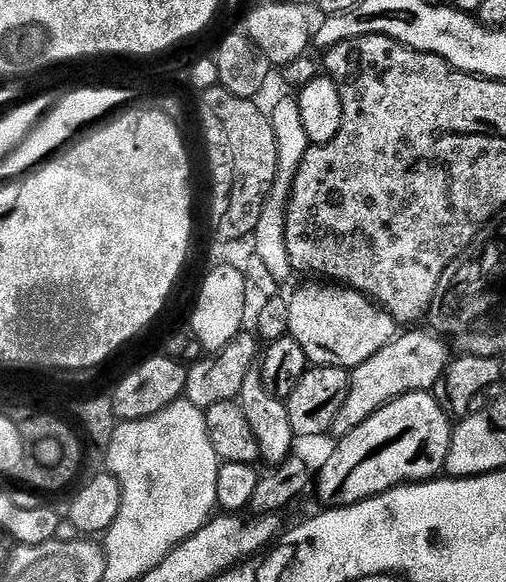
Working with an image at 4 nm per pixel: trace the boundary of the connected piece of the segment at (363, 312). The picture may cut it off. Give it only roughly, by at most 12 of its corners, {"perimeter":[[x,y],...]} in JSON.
{"perimeter":[[352,287],[288,296],[310,364],[352,370],[399,325]]}

